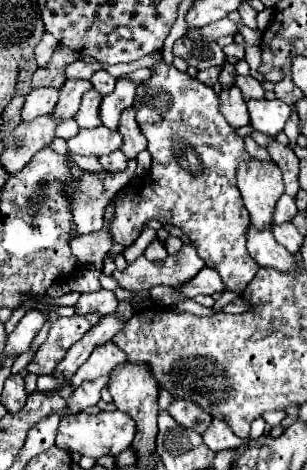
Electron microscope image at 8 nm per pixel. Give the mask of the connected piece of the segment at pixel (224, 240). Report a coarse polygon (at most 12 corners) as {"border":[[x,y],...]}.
{"border":[[160,62],[138,86],[152,168],[114,242],[178,226],[226,290],[260,268],[210,86]]}

